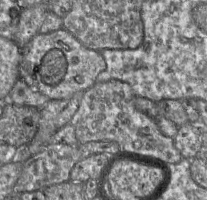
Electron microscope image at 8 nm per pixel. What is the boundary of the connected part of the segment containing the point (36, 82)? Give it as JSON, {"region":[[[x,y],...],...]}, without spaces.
{"region":[[[59,29],[50,33],[39,33],[24,46],[19,79],[50,100],[60,100],[92,87],[105,68],[106,62],[99,51],[86,48],[70,32]]]}

